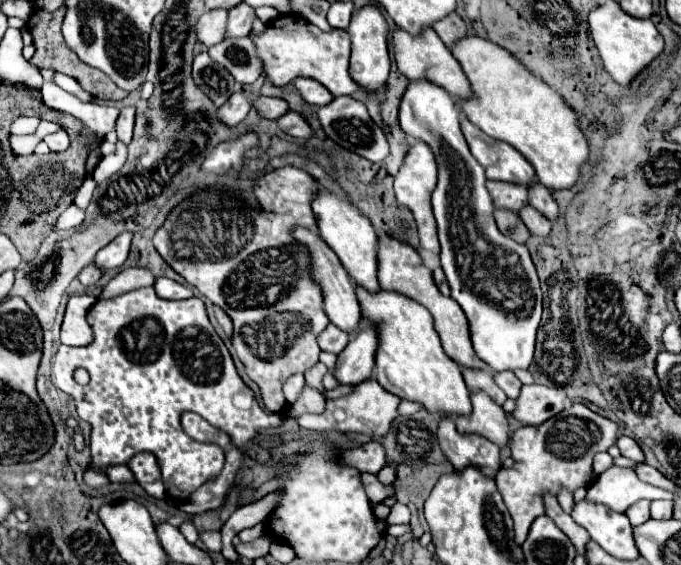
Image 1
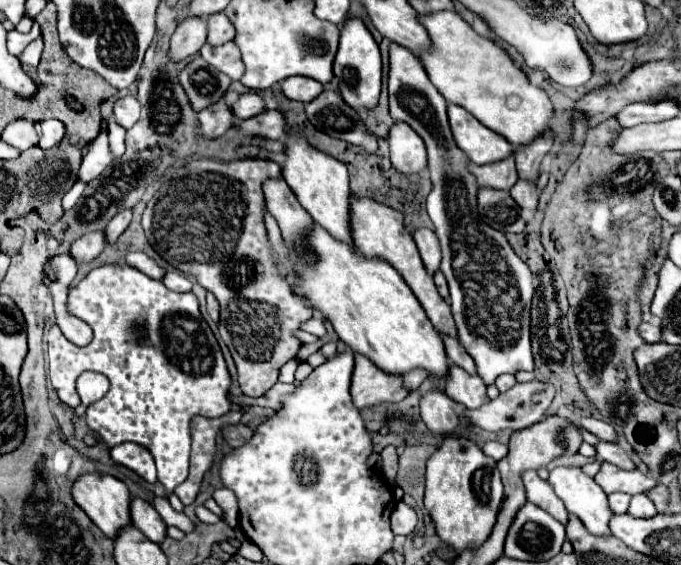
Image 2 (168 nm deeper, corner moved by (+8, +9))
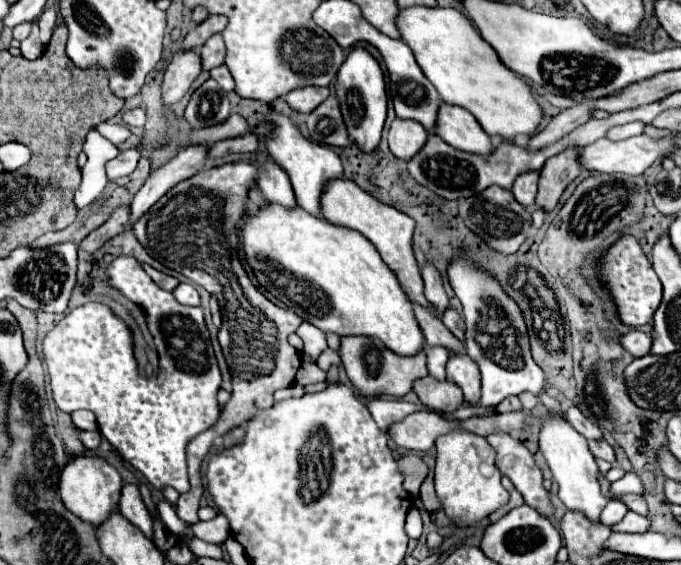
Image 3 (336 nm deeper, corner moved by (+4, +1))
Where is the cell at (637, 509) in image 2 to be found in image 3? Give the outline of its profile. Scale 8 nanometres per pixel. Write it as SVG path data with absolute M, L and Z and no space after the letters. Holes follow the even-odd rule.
M627 512L625 518L621 522L617 522L613 528L613 532L647 532L649 530L649 520L645 516L639 516L635 512Z

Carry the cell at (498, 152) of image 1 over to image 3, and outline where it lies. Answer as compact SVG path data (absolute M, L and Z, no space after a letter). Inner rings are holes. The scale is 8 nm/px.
M447 102L439 104L439 114L433 134L441 136L445 142L465 152L487 156L493 150L491 136L481 128L475 116L465 108L451 106Z

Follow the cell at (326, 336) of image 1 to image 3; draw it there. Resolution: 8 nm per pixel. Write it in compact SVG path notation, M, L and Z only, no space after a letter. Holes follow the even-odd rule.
M303 322L299 328L297 328L297 336L303 340L303 354L311 356L313 360L319 358L319 354L327 348L327 342L325 342L325 334L311 326L309 322Z

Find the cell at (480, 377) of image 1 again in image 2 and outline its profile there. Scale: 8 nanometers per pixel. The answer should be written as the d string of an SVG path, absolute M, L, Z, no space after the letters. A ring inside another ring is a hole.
M443 336L443 344L445 344L445 352L447 352L447 358L451 364L467 370L469 374L477 374L475 360L467 354L467 350L463 350L463 346L459 346L459 342L455 338Z

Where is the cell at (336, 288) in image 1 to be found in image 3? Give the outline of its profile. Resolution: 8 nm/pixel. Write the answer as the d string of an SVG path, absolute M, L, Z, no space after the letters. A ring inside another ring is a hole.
M267 158L259 166L259 172L257 172L255 180L257 180L257 186L263 192L263 198L267 202L283 204L283 206L289 206L289 208L297 206L291 182L287 178L287 172L279 164L271 162L271 158Z

